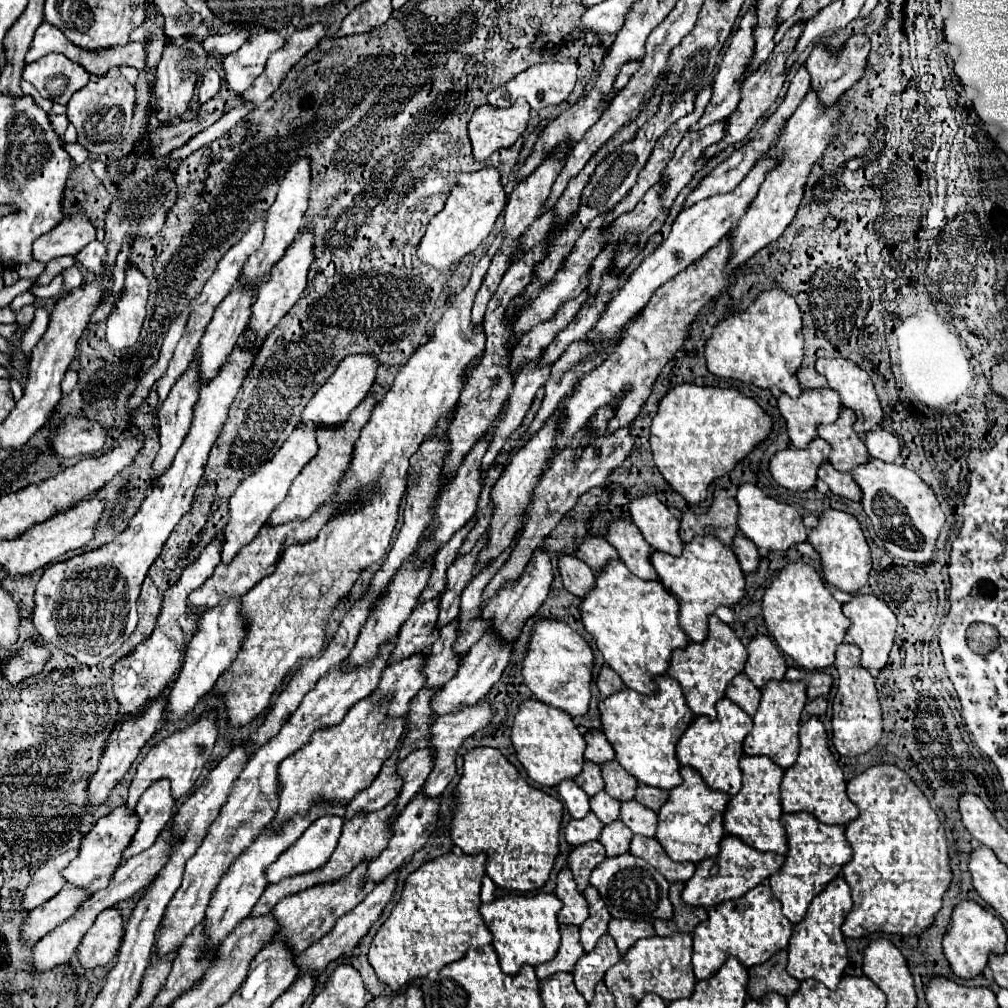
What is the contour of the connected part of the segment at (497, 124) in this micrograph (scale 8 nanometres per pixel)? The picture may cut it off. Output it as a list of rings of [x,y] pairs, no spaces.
[[[519,98],[509,108],[479,106],[469,120],[469,140],[475,160],[485,160],[499,148],[509,148],[529,122],[529,104]]]

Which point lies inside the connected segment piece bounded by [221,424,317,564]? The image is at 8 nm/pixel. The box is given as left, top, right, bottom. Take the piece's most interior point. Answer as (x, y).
(253, 501)

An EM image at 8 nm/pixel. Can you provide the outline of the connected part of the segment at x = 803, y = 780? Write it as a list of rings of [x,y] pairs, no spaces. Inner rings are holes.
[[[811,716],[807,722],[801,724],[799,740],[799,758],[789,770],[785,770],[781,782],[783,812],[811,812],[825,824],[847,824],[857,818],[859,810],[845,794],[843,772],[827,748],[827,732],[817,716]]]

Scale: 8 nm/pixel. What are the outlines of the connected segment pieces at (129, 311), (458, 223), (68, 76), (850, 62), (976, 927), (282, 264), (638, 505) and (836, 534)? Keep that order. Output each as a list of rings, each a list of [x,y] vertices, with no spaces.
[[[129,264],[121,298],[107,318],[107,342],[111,348],[125,350],[139,340],[139,332],[145,320],[147,286],[147,278]]]
[[[481,168],[479,172],[459,176],[459,182],[451,190],[443,210],[431,218],[425,236],[417,246],[417,256],[423,264],[435,266],[439,272],[449,272],[451,266],[461,262],[481,244],[483,238],[487,238],[507,202],[507,194],[499,180],[501,174],[495,168]]]
[[[47,54],[27,64],[23,78],[31,82],[43,98],[67,104],[69,98],[89,82],[89,72],[63,54]]]
[[[853,36],[853,38],[847,40],[845,46],[847,48],[843,50],[841,56],[835,56],[831,52],[827,52],[823,46],[817,46],[817,48],[813,48],[811,56],[805,62],[805,68],[811,76],[811,90],[817,92],[823,108],[833,106],[833,102],[863,76],[865,60],[867,60],[867,54],[869,54],[869,38],[867,36]]]
[[[961,900],[953,908],[953,914],[949,918],[949,928],[943,936],[943,952],[945,952],[945,958],[949,960],[953,972],[959,978],[973,978],[973,976],[981,974],[987,964],[989,952],[1003,954],[1007,950],[1005,944],[1007,944],[1007,934],[1005,934],[1001,920],[995,914],[991,914],[989,910],[985,910],[983,906],[979,906],[973,900]]]
[[[307,226],[299,234],[299,238],[287,248],[285,256],[273,266],[273,270],[269,272],[269,280],[261,284],[261,288],[257,290],[257,300],[251,306],[251,320],[247,324],[247,330],[253,330],[253,334],[257,334],[261,342],[267,338],[267,334],[277,326],[277,322],[287,314],[287,310],[303,294],[307,286],[307,272],[309,272],[311,262],[313,262],[313,228]]]
[[[647,494],[635,496],[629,502],[629,514],[653,550],[667,552],[671,556],[681,554],[683,542],[677,534],[679,520],[669,512],[663,502]]]
[[[833,508],[823,510],[817,526],[809,530],[807,542],[821,556],[821,570],[827,584],[843,592],[857,592],[867,582],[867,576],[871,570],[871,552],[855,516]]]

